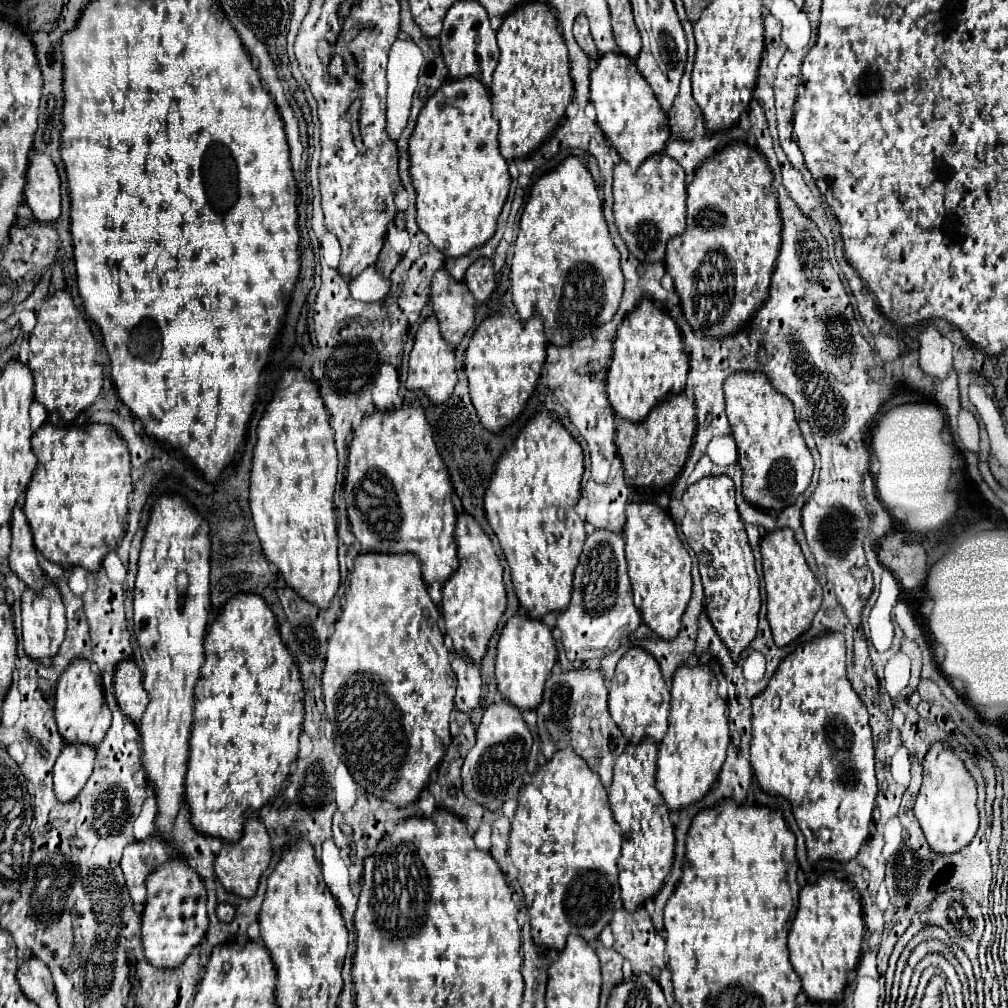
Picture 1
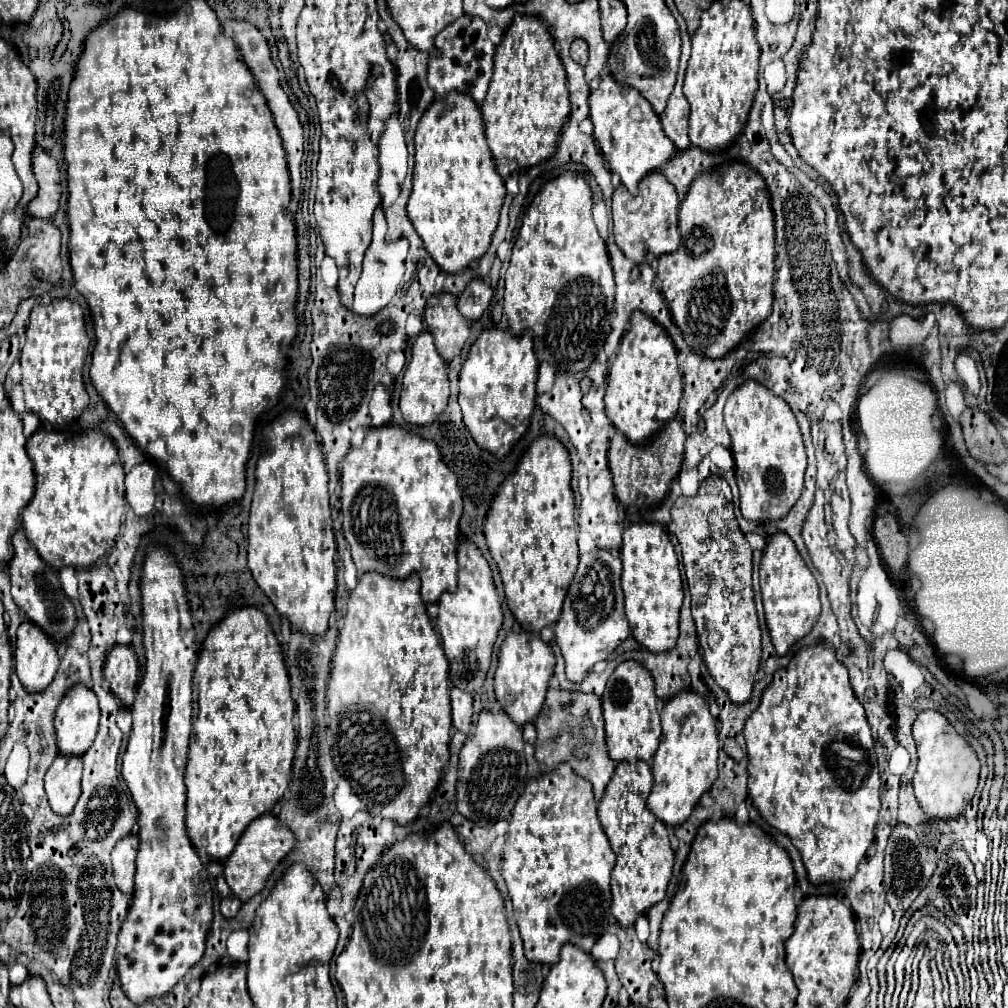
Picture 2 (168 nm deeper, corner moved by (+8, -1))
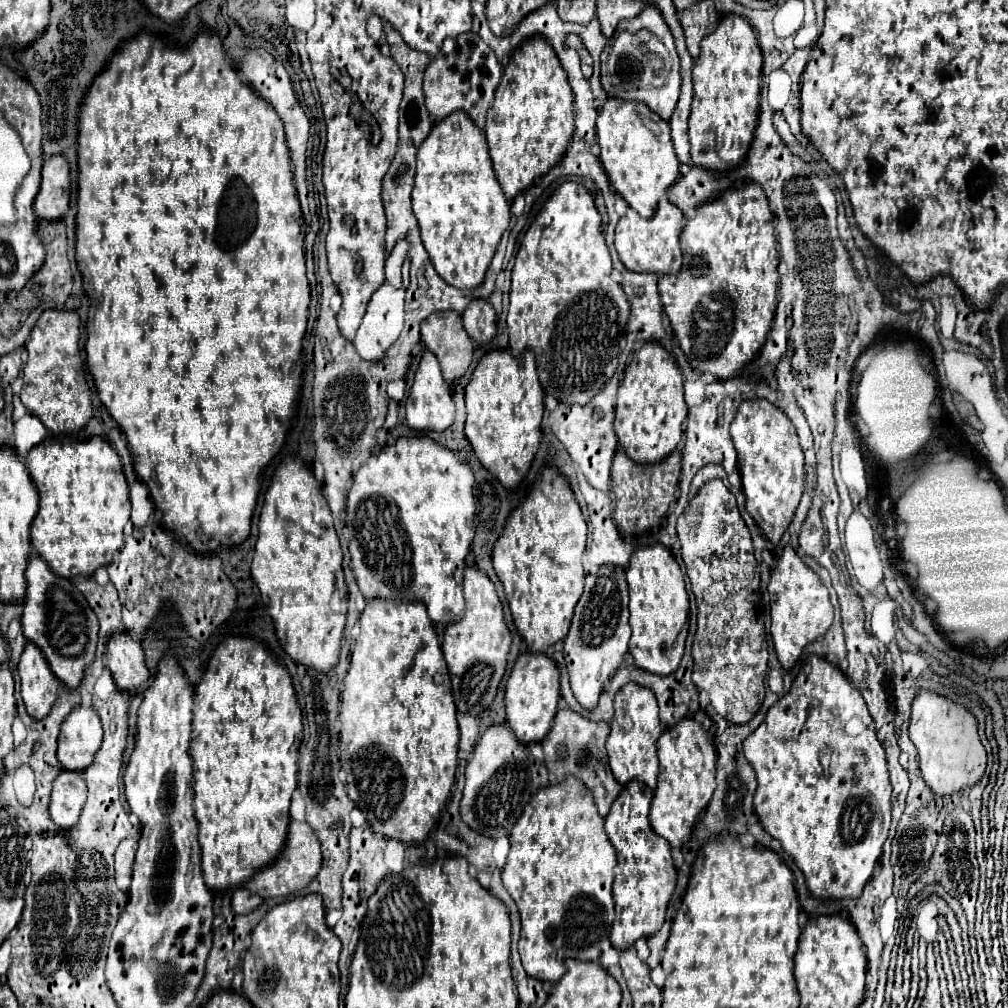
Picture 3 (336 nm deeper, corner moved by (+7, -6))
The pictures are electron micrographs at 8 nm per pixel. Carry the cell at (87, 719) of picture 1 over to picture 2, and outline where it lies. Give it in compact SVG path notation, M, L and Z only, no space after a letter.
M77 684L61 700L55 714L57 748L67 756L85 754L99 730L99 702L91 688Z

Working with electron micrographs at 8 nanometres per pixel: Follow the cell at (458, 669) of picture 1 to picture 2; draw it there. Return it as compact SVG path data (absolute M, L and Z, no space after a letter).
M453 688L451 706L453 706L453 726L459 732L469 734L471 732L471 722L473 722L473 710L471 710L473 698L467 692Z

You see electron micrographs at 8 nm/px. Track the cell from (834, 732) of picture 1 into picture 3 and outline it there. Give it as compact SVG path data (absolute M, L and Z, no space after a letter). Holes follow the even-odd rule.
M808 655L800 667L800 673L796 675L796 679L792 681L792 687L786 695L782 695L766 713L764 723L744 741L744 755L750 761L754 775L756 775L756 795L754 795L754 809L756 815L762 823L762 827L780 841L780 845L784 847L784 851L788 855L794 857L796 865L800 867L800 871L804 873L806 879L806 887L810 889L810 893L816 899L846 899L846 897L858 897L862 893L862 887L866 885L866 881L872 877L872 871L882 855L882 845L888 837L888 829L890 829L890 793L892 793L892 785L888 779L888 767L886 767L886 755L884 755L884 747L880 745L880 741L876 739L874 733L874 721L872 715L866 709L866 703L860 695L860 691L844 677L844 673L834 667L828 659L820 657L820 655ZM830 751L830 775L826 777L820 755Z

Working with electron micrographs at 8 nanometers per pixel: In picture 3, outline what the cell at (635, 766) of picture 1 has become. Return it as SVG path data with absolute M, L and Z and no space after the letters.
M642 781L624 785L604 819L604 829L616 849L618 863L614 867L614 905L616 919L612 923L610 941L614 947L632 947L640 937L654 935L664 921L668 901L676 887L676 869L670 855L670 843L656 835L648 821L648 809L654 791Z

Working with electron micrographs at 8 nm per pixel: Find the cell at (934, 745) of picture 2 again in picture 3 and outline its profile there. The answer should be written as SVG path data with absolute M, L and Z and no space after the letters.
M918 693L912 703L910 739L918 749L922 779L934 795L946 797L972 787L982 779L986 769L986 751L978 737L976 719L966 711L966 707L956 705L936 693Z

